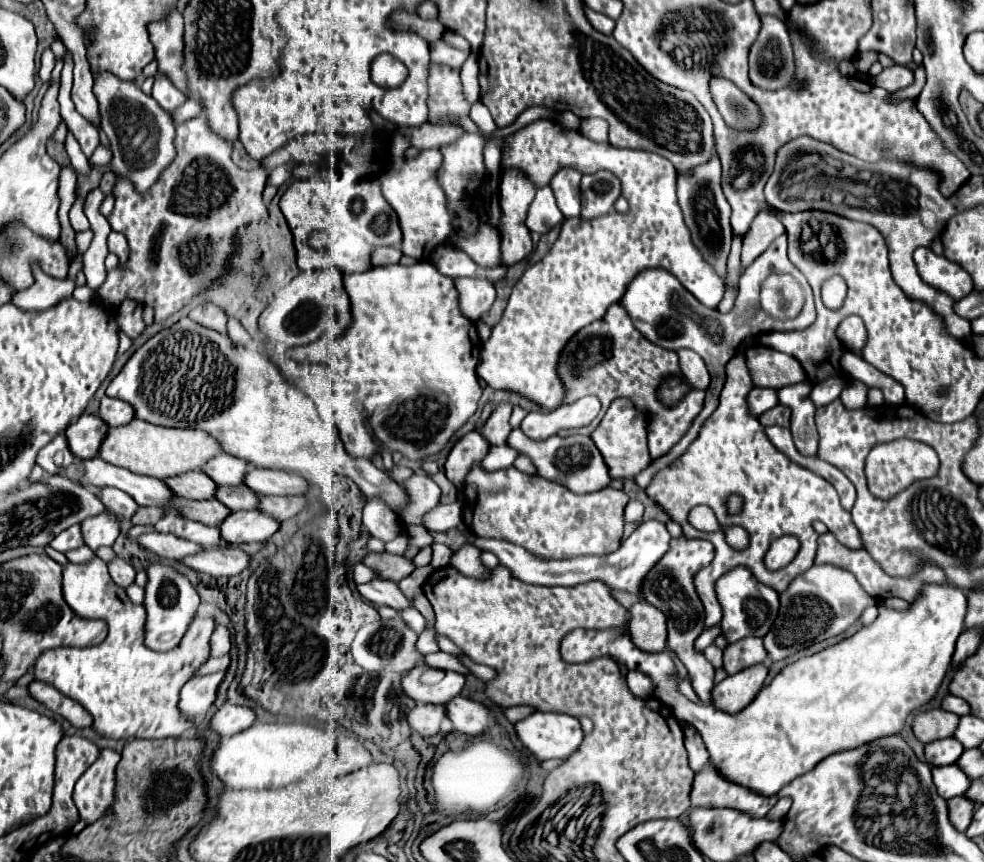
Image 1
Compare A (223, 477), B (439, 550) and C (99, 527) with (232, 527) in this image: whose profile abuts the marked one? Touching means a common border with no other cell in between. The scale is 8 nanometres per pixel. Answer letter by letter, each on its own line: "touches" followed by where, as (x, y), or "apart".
A: apart
B: apart
C: apart

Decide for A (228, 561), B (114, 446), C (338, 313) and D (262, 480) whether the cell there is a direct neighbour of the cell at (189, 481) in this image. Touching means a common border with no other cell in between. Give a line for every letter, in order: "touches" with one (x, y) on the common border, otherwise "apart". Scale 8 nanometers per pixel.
A: apart
B: touches (181, 473)
C: apart
D: apart

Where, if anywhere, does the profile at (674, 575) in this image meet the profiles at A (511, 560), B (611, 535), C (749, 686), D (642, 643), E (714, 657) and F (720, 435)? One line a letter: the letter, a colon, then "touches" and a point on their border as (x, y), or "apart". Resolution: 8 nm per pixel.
A: touches (653, 567)
B: apart
C: touches (712, 694)
D: touches (665, 618)
E: touches (708, 660)
F: touches (698, 570)

